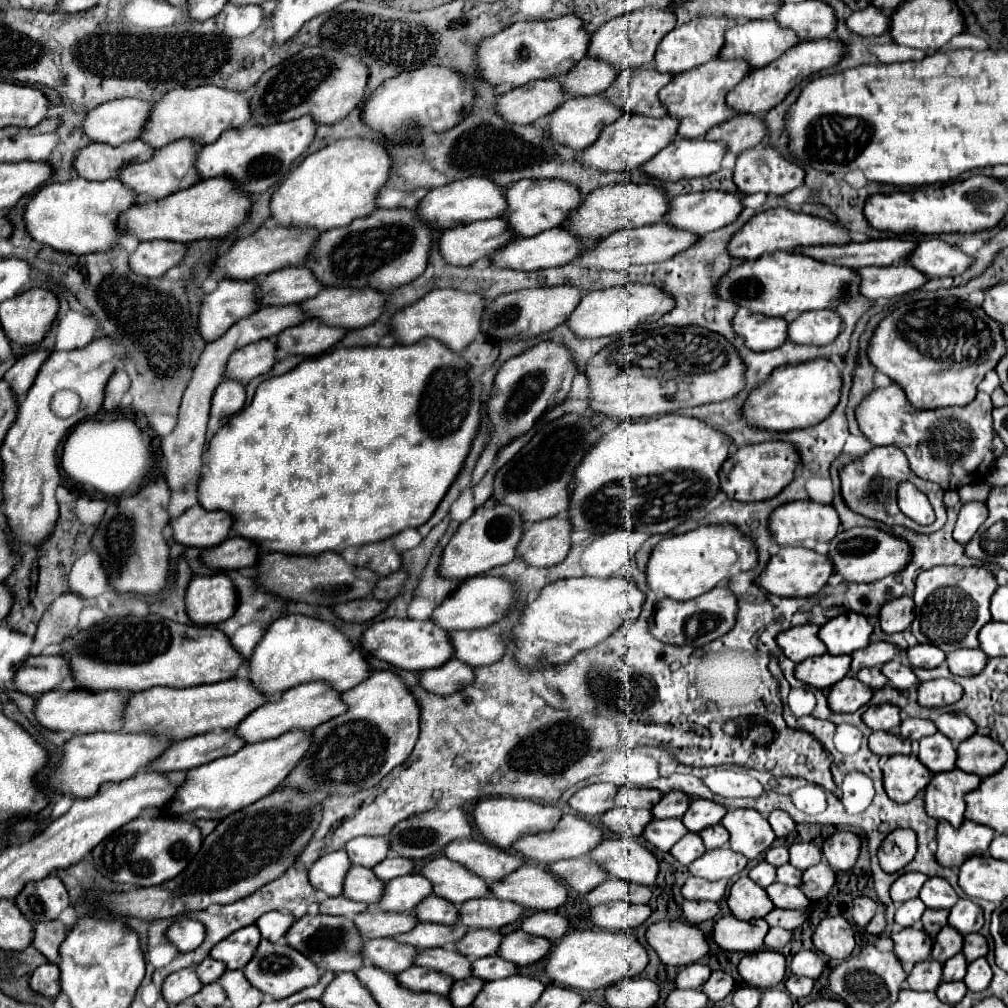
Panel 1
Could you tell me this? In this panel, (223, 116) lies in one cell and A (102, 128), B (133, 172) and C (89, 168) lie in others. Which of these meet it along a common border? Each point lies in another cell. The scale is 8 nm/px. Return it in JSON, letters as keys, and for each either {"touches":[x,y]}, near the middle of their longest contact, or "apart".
{"A":{"touches":[145,121]},"B":{"touches":[180,139]},"C":{"touches":[146,143]}}

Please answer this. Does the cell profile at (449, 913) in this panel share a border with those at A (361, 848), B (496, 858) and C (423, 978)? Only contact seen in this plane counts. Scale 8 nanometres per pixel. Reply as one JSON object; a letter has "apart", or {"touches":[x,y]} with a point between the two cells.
{"A":"apart","B":"apart","C":"apart"}

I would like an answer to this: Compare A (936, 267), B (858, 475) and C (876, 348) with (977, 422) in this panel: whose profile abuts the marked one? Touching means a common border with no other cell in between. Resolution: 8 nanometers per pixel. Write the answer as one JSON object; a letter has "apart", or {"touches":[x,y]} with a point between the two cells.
{"A":"apart","B":{"touches":[909,465]},"C":{"touches":[933,407]}}

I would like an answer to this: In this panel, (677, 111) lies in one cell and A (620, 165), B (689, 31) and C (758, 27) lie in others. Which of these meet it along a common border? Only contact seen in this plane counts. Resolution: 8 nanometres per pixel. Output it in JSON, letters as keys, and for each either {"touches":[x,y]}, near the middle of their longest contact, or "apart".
{"A":{"touches":[676,121]},"B":{"touches":[695,67]},"C":{"touches":[735,59]}}

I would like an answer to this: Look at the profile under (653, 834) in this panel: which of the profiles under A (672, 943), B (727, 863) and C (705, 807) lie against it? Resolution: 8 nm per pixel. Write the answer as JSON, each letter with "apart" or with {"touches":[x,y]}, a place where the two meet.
{"A":"apart","B":"apart","C":{"touches":[683,825]}}

